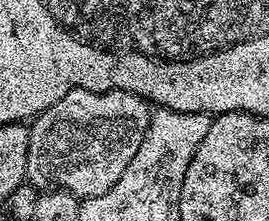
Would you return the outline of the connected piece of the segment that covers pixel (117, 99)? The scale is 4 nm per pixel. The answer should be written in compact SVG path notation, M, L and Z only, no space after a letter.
M69 90L65 98L30 121L27 180L38 190L65 188L80 198L105 194L137 154L152 111L148 101L125 90Z

